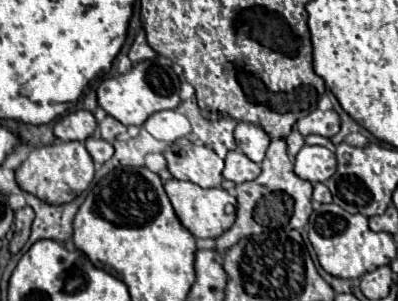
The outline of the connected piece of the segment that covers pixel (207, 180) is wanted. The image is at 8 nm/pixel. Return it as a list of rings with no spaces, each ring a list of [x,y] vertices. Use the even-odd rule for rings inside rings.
[[[187,139],[175,141],[163,153],[167,159],[167,169],[175,179],[191,181],[199,187],[221,187],[223,181],[223,161],[213,149],[205,145],[193,145]]]

